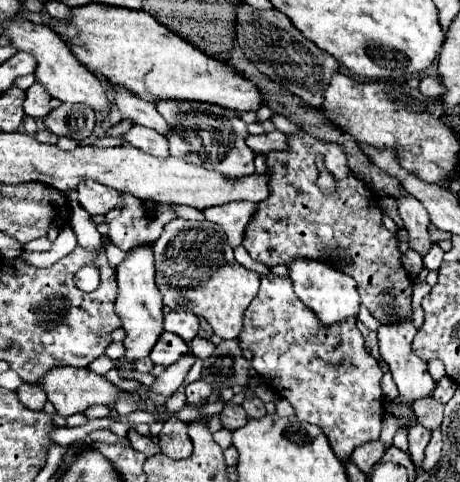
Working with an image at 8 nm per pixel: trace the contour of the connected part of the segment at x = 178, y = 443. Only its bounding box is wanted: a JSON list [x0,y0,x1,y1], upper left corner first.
[159,427,193,459]

